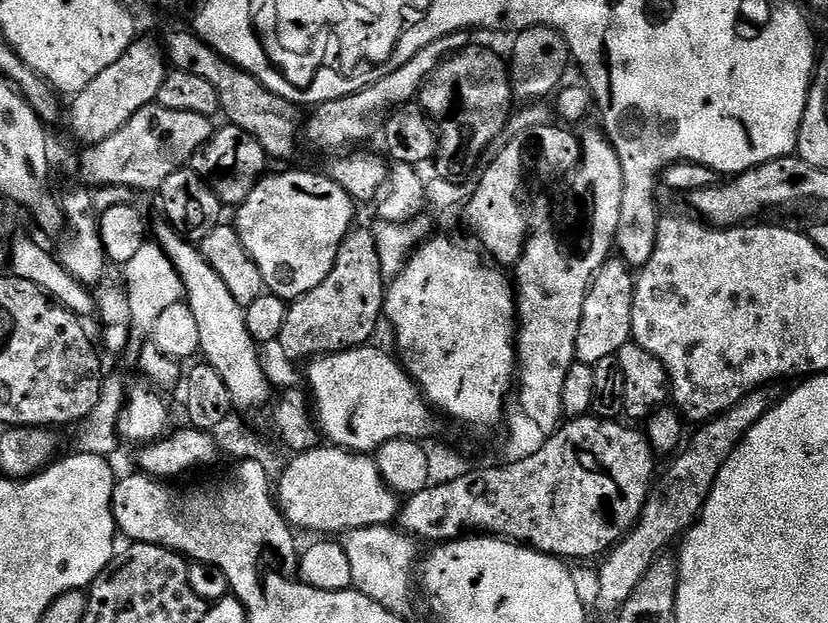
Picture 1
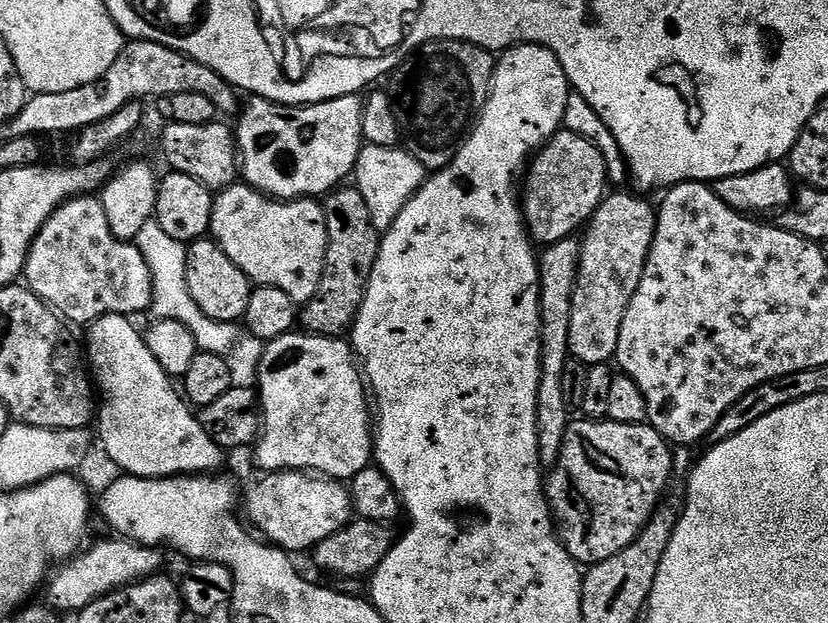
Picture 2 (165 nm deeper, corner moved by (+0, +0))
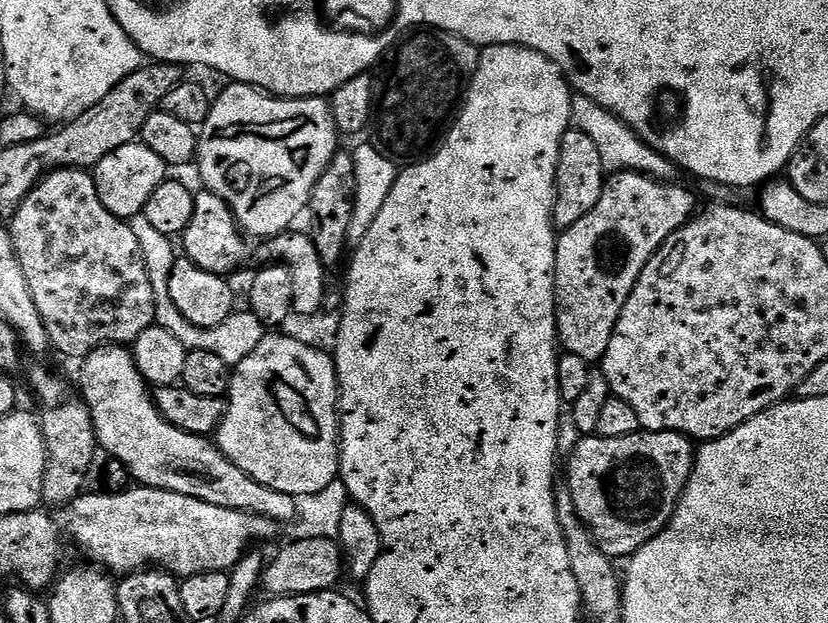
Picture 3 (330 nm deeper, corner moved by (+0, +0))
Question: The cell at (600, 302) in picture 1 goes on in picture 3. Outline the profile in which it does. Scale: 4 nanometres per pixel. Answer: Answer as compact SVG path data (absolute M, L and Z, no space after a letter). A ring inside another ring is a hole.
M618 172L607 177L602 198L598 206L574 222L574 226L563 229L556 237L556 334L558 344L564 352L578 354L586 362L596 366L601 363L610 350L610 338L614 338L614 326L626 306L626 298L634 290L646 262L678 230L687 224L697 211L698 196L690 187L683 188L680 182L664 183L654 177L638 172Z

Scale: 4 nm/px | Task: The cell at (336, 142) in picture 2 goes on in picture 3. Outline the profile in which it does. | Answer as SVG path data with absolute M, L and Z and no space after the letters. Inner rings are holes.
M239 82L227 86L220 97L213 99L210 114L199 129L195 167L200 167L203 187L227 202L236 223L249 237L282 236L295 225L296 216L305 215L318 178L336 157L338 133L332 105L324 98L277 98Z

